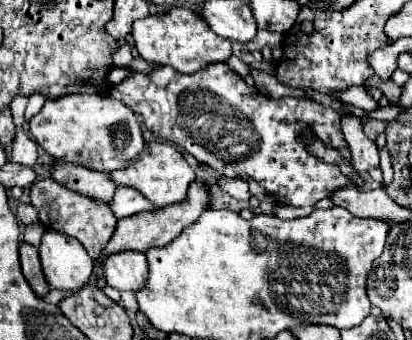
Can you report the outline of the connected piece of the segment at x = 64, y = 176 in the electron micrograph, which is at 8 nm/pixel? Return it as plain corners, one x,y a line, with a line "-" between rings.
62,159
54,161
50,175
60,185
80,191
92,199
100,199
104,203
110,203
110,199
116,191
116,183
106,173
98,173
88,167
80,167
78,163
64,163

